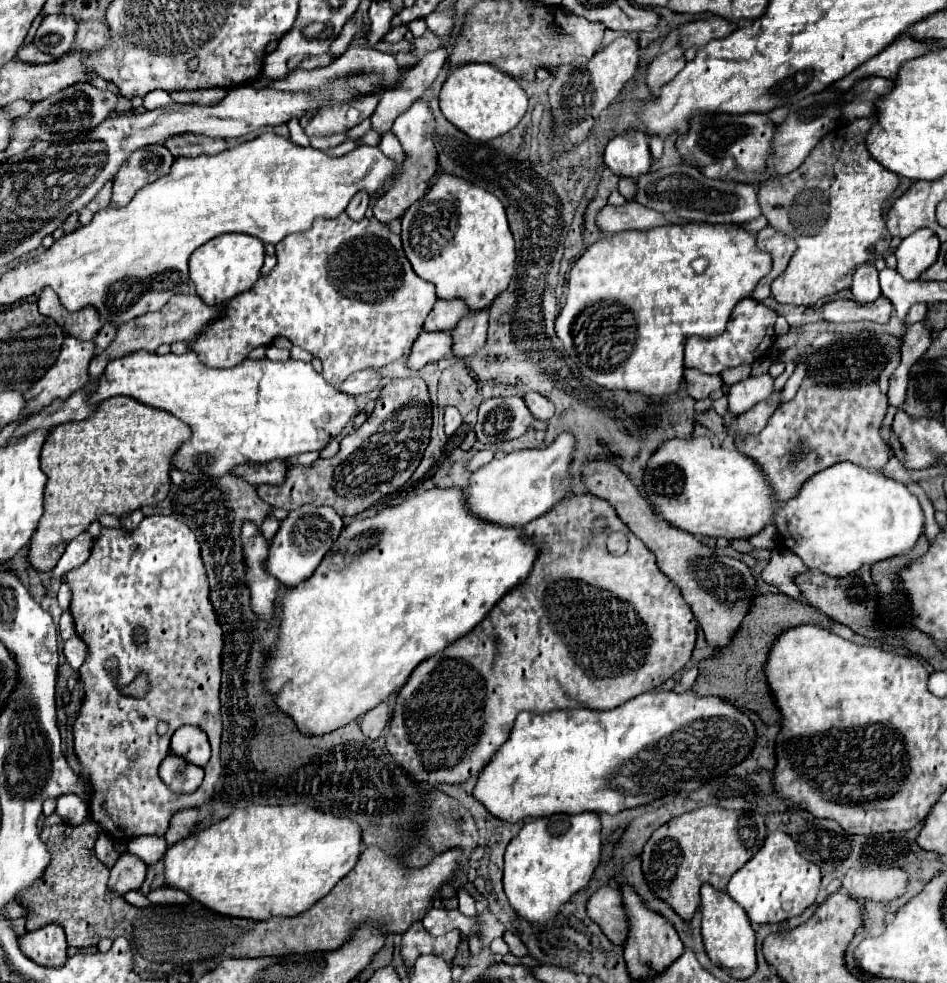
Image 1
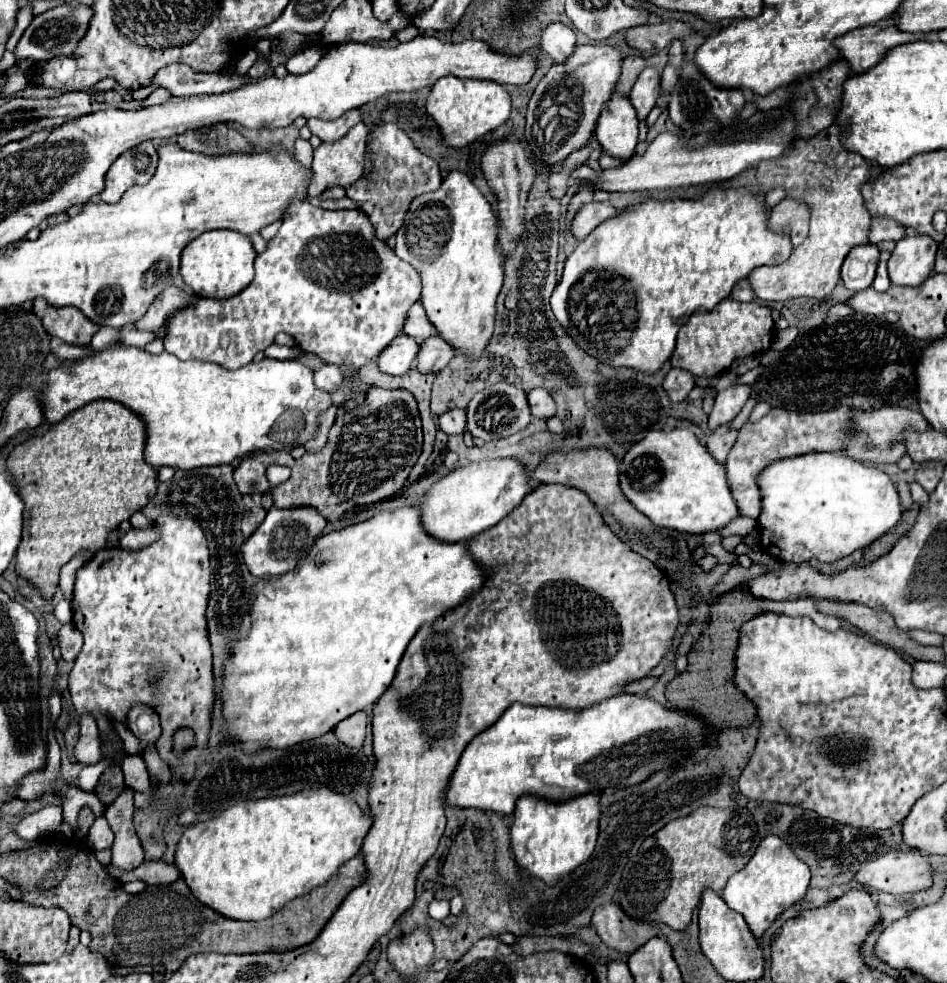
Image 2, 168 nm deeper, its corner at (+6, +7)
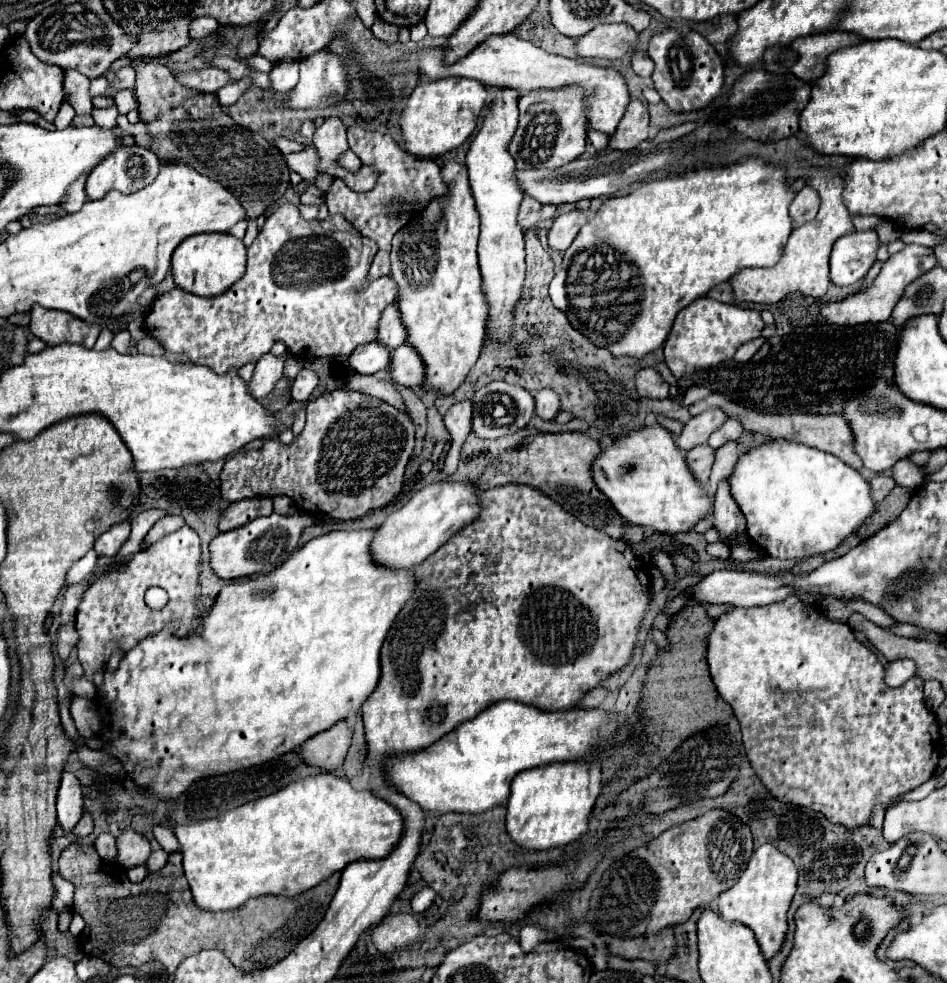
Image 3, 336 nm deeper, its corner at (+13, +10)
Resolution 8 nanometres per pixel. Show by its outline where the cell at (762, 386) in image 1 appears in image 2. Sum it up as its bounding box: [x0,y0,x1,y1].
[709,385,751,429]

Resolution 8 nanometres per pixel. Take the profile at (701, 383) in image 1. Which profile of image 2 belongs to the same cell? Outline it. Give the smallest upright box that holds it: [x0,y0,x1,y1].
[663,367,695,403]

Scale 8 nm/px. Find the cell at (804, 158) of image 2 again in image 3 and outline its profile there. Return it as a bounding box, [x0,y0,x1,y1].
[728,170,854,304]

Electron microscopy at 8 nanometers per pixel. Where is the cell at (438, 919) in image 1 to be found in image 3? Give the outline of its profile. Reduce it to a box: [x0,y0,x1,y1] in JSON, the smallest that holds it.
[410,888,436,914]

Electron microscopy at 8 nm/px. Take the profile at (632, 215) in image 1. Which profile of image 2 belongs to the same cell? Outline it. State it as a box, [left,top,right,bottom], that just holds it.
[571,201,619,239]

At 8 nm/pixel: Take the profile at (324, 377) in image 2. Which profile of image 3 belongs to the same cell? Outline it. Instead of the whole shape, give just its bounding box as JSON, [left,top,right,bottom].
[290,368,318,402]

